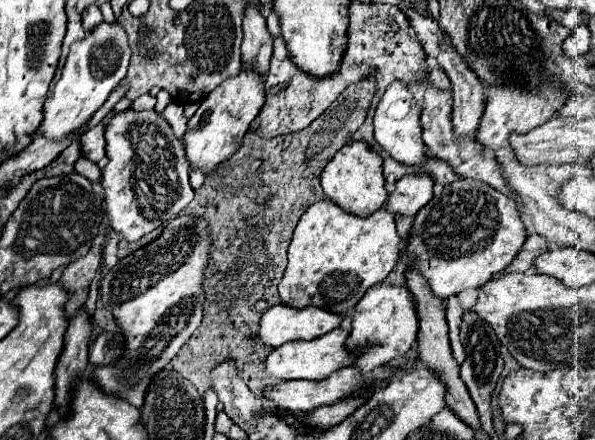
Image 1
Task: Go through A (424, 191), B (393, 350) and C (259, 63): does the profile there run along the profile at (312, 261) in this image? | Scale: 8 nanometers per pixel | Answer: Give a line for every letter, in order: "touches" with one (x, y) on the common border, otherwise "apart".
A: touches (388, 210)
B: touches (365, 293)
C: apart

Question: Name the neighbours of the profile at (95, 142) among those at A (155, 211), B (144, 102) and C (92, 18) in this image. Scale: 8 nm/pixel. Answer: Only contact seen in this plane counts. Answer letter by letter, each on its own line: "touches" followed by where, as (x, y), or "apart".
A: touches (104, 139)
B: apart
C: apart

